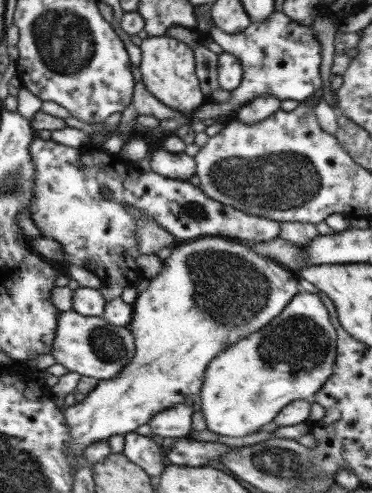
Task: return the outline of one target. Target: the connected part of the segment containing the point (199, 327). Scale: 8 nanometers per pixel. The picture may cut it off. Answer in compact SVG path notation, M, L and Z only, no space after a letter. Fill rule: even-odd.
M200 238L172 247L169 256L162 260L160 272L149 280L142 292L137 293L131 305L128 324L134 345L131 359L116 376L98 381L86 397L77 403L71 402L63 412L72 438L65 453L71 457L82 455L90 443L107 440L113 434L123 436L147 424L155 413L170 408L172 404L183 404L187 396L192 399L199 396L204 371L210 360L228 344L266 326L300 292L292 271L272 261L244 244L220 238Z

